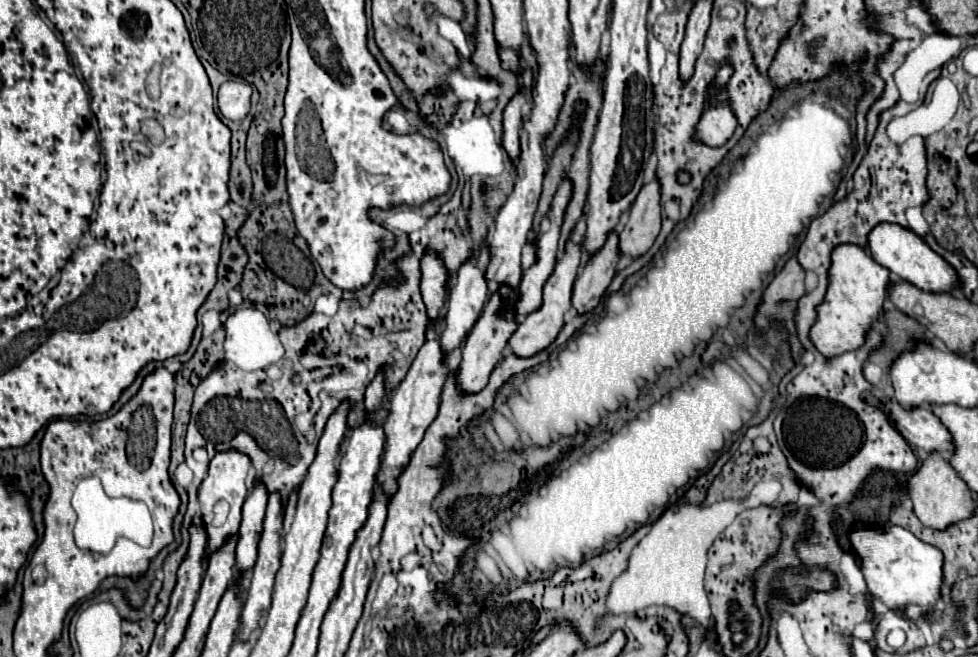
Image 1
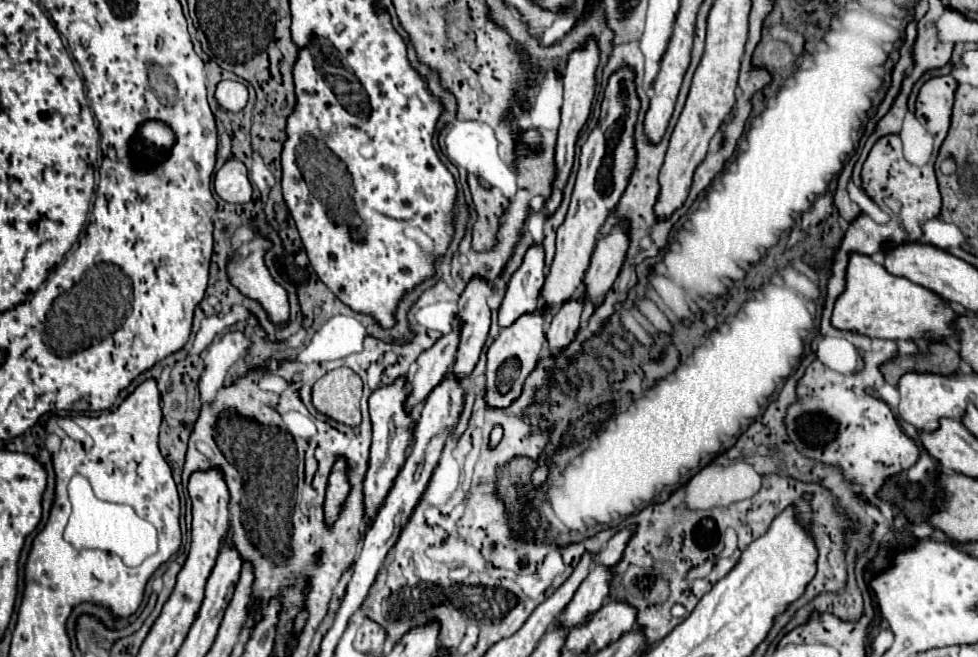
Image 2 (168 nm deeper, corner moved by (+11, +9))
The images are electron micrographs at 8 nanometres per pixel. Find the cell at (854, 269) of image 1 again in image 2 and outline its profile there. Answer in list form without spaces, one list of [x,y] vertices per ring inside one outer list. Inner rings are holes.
[[[851,254],[847,266],[847,288],[837,298],[831,322],[839,330],[853,330],[867,336],[889,340],[913,340],[913,342],[959,342],[959,330],[955,328],[961,312],[943,300],[933,290],[927,290],[903,276],[889,274],[881,264],[869,256]]]

